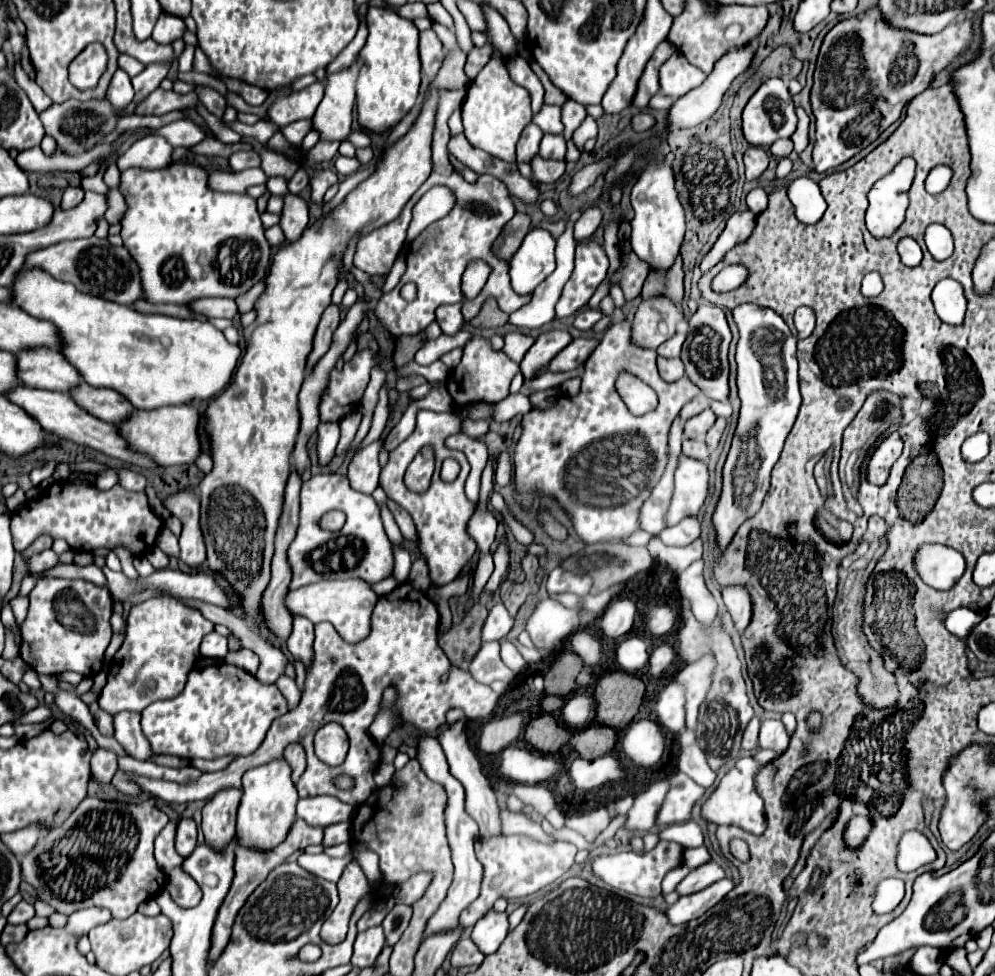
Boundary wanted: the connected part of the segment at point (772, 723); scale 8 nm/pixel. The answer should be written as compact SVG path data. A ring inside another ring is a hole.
M764 720L760 726L760 736L758 736L758 746L760 748L770 748L776 752L782 752L788 748L788 734L786 728L780 720Z

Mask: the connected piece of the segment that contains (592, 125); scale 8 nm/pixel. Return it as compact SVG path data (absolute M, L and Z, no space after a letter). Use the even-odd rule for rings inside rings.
M588 116L584 122L582 122L582 126L574 132L574 136L572 136L572 142L576 144L576 148L582 152L582 146L586 144L586 140L590 140L590 138L596 138L596 134L598 134L598 128L596 128L596 122L592 120L592 116Z

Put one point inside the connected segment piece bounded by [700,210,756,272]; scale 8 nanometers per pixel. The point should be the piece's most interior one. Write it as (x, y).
(741, 224)

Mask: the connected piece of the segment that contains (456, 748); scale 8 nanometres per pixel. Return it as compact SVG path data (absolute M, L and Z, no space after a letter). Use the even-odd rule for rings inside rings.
M464 720L460 722L454 722L446 728L440 730L440 744L442 744L442 750L448 758L448 766L450 766L450 774L454 774L454 778L458 778L466 790L466 812L478 822L480 826L480 836L482 838L492 838L492 836L500 836L502 830L500 830L500 816L498 816L498 802L496 802L496 796L490 788L490 782L488 778L482 774L480 770L480 762L476 758L476 754L470 750L468 746L468 740L466 740L466 732L464 732Z

